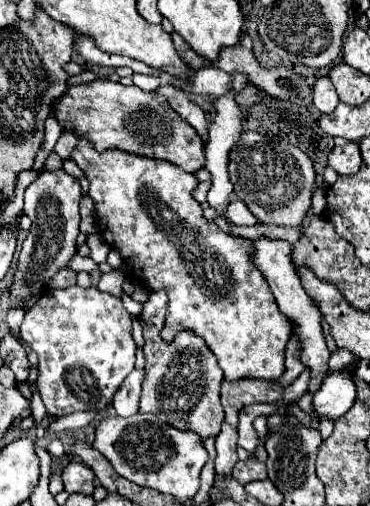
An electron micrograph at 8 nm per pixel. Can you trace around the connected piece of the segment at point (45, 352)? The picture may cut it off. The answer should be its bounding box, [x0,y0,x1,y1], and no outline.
[21,288,135,416]

